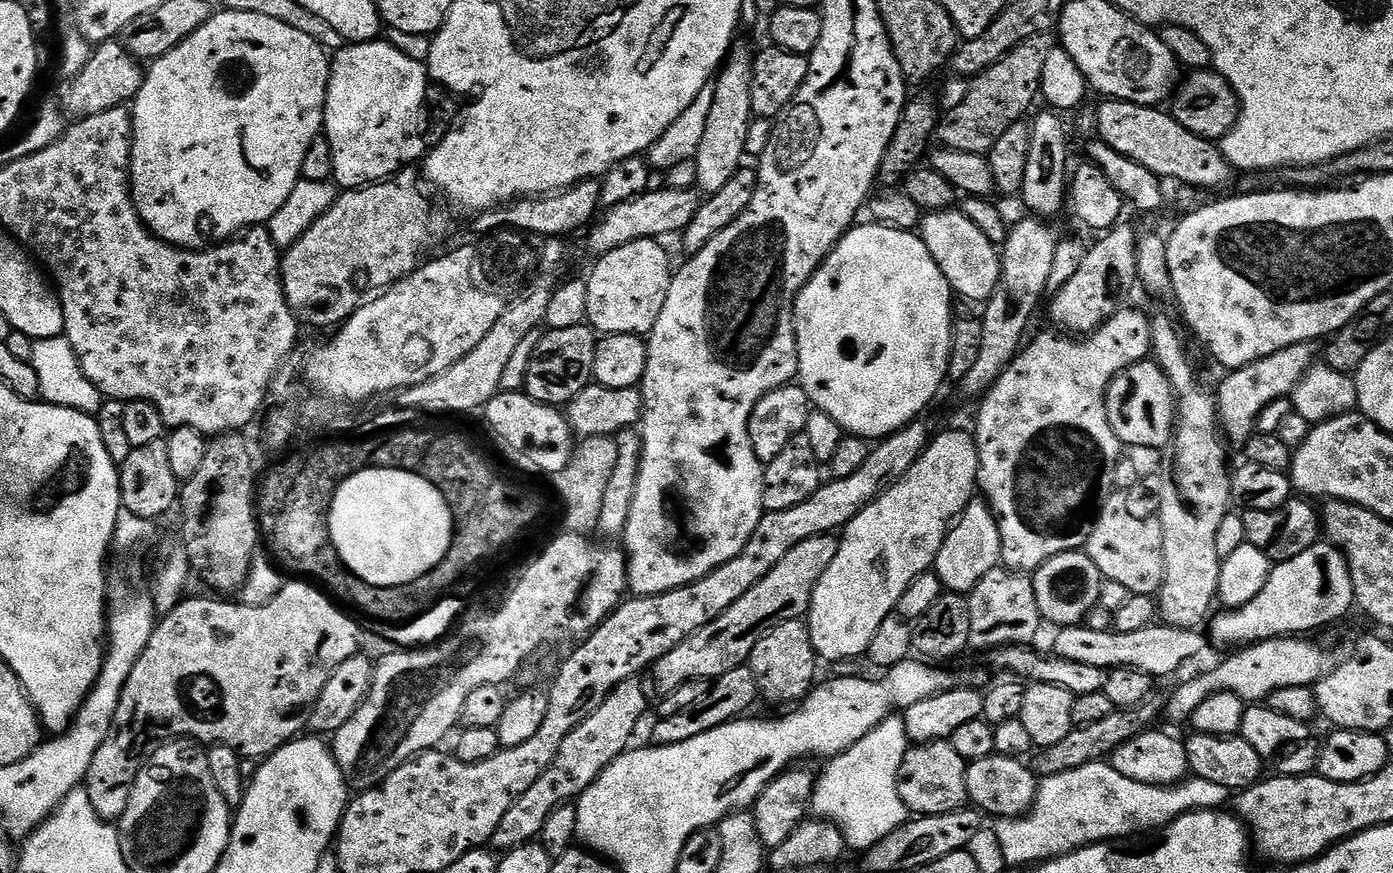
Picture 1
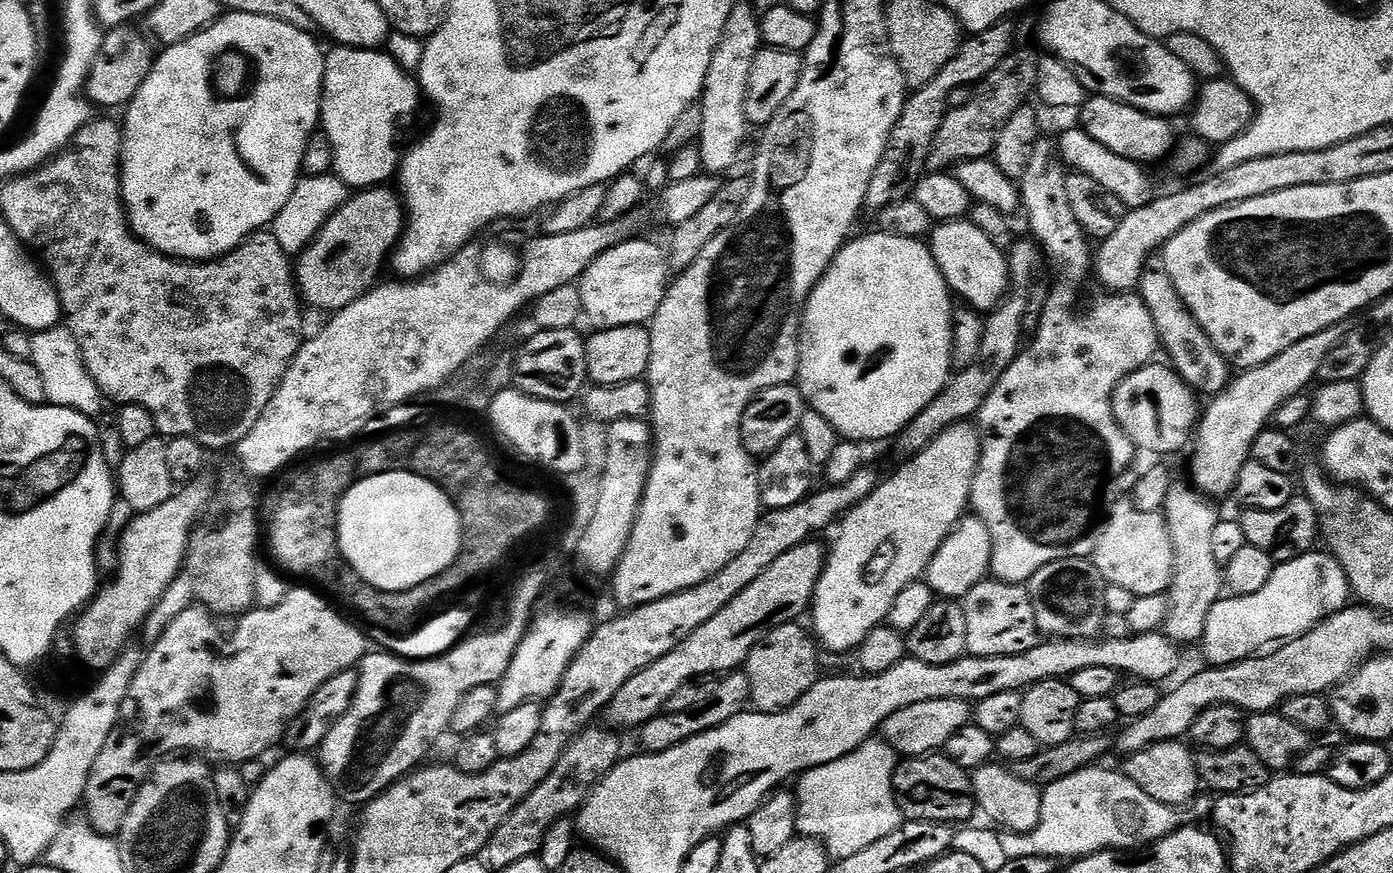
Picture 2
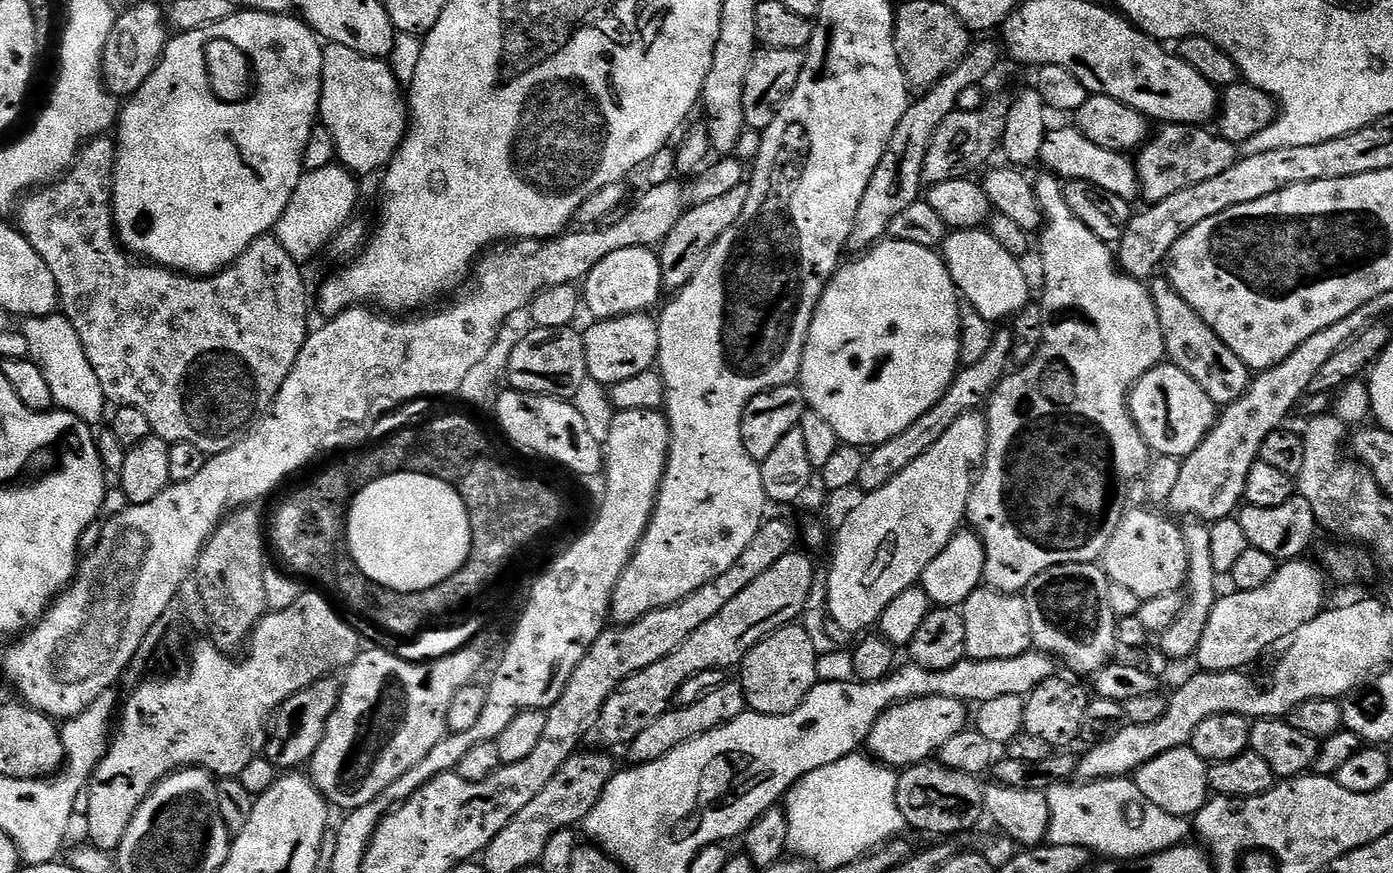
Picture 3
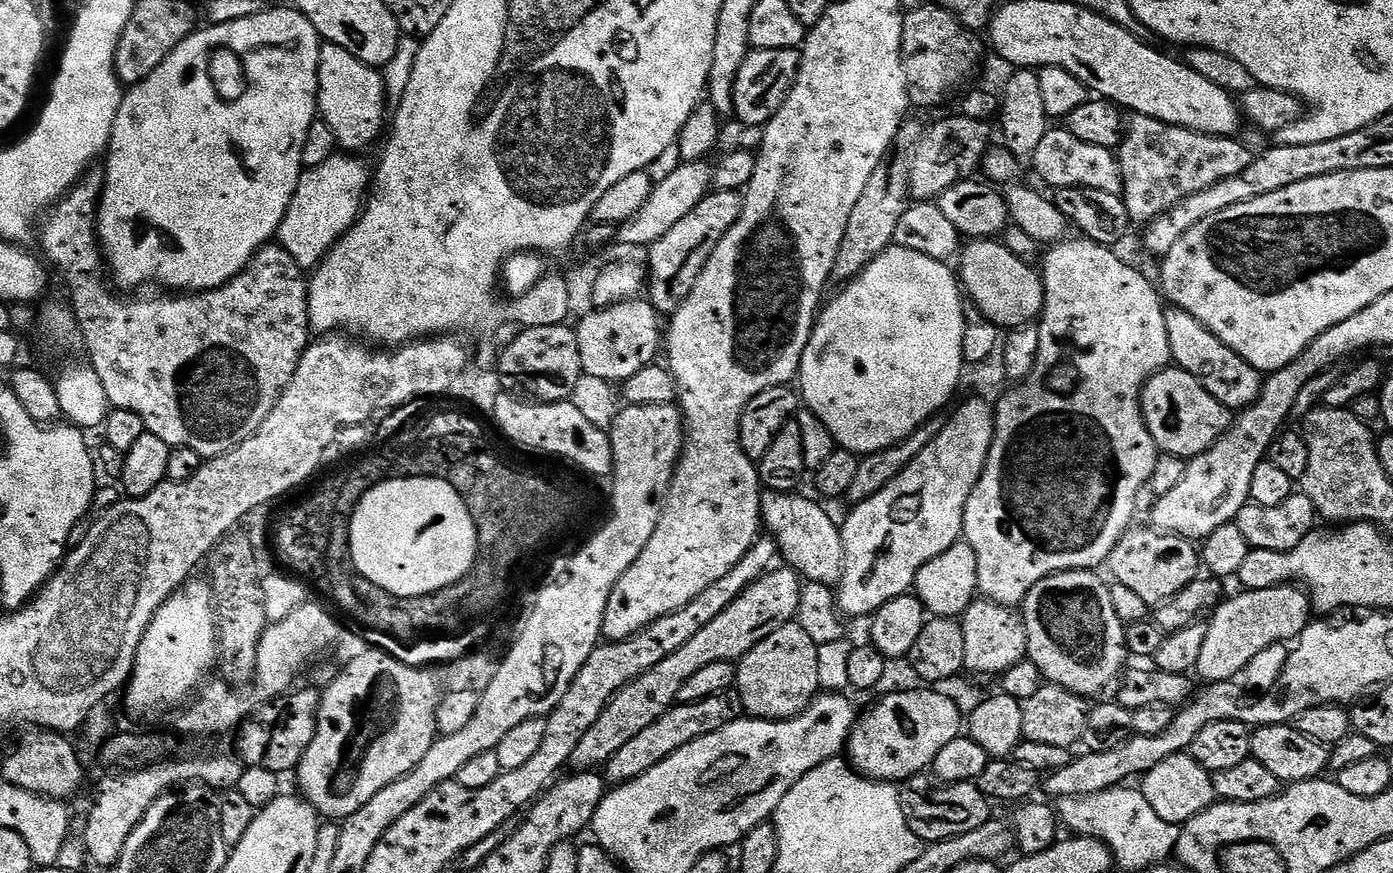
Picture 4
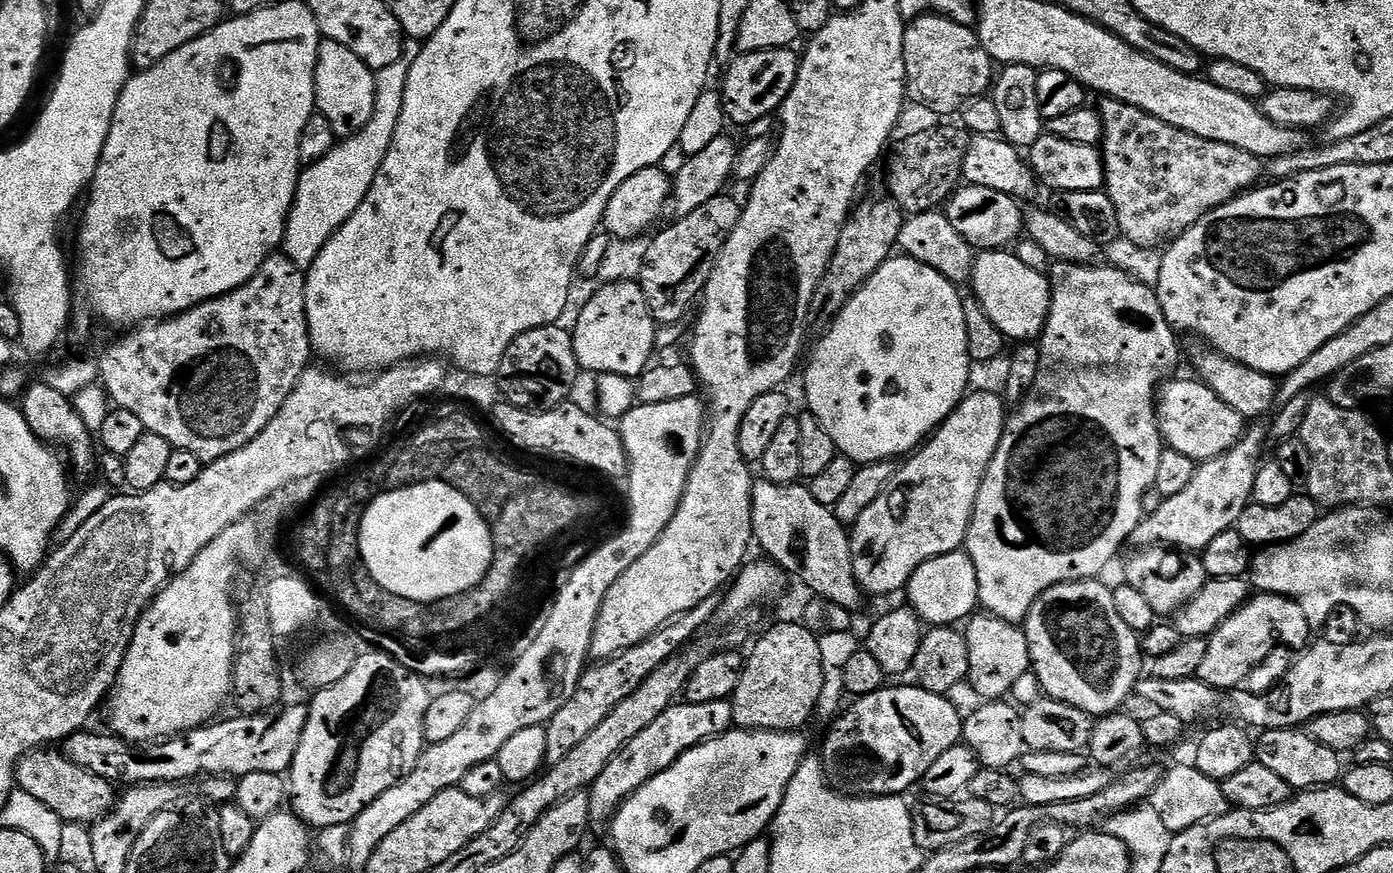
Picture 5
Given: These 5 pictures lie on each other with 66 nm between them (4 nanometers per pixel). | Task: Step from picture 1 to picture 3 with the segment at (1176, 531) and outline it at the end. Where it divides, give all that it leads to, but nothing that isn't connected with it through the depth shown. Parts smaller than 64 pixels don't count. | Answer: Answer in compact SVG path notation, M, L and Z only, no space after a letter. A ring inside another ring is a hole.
M1192 522L1189 528L1183 529L1186 554L1188 555L1188 579L1186 581L1186 595L1184 605L1174 622L1166 631L1159 633L1158 650L1169 661L1190 659L1195 657L1198 646L1202 642L1202 634L1206 634L1206 622L1210 622L1210 614L1214 610L1218 599L1216 583L1218 577L1214 570L1214 562L1210 551L1210 534L1203 523Z

